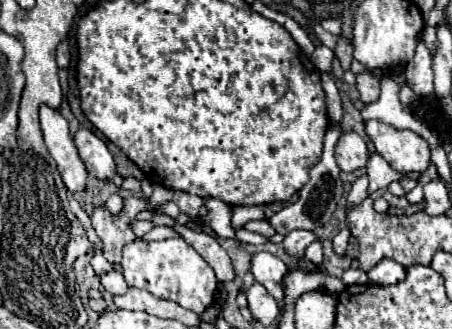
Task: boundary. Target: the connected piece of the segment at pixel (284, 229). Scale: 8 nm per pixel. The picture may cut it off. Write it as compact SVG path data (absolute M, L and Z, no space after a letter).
M334 126L334 128L328 128L326 132L326 138L324 138L324 154L322 154L322 160L310 170L310 180L302 186L302 190L298 192L298 202L282 208L280 212L276 212L272 218L270 218L270 224L272 228L278 232L278 234L288 234L292 230L316 230L316 228L322 228L322 226L328 226L330 222L330 216L336 208L336 204L340 202L342 198L342 180L340 180L340 168L336 164L336 158L334 158L334 146L340 138L344 130L340 126Z

